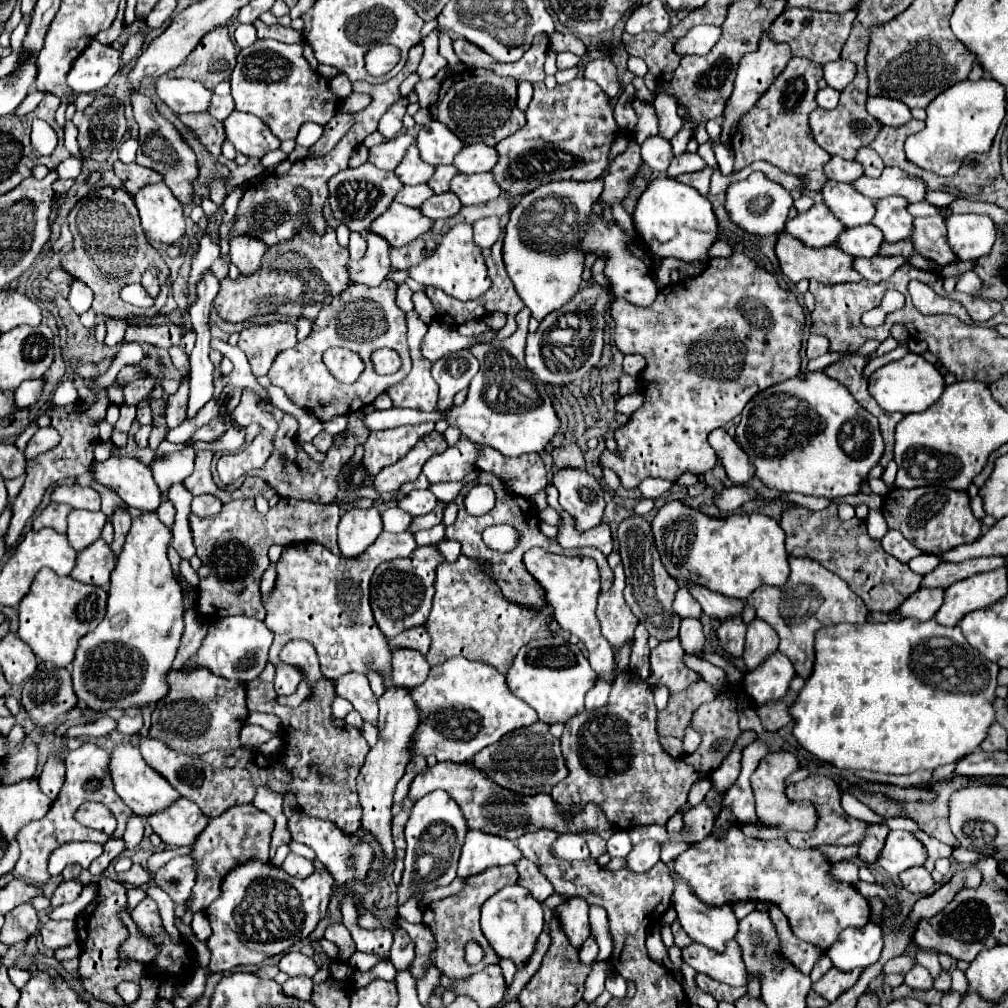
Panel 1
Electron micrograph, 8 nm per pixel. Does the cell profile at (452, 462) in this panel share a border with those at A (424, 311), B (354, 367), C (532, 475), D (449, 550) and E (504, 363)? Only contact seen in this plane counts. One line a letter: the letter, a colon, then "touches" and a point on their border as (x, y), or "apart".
A: apart
B: apart
C: touches (476, 458)
D: apart
E: touches (471, 440)

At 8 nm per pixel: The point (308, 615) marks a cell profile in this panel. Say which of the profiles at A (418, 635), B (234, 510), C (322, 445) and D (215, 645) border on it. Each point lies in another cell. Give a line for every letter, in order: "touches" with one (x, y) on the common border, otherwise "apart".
A: touches (388, 645)
B: touches (316, 542)
C: apart
D: touches (272, 638)

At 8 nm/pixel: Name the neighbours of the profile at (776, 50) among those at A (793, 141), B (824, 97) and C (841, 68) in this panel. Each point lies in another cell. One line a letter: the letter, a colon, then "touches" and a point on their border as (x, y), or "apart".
A: touches (756, 101)
B: apart
C: apart

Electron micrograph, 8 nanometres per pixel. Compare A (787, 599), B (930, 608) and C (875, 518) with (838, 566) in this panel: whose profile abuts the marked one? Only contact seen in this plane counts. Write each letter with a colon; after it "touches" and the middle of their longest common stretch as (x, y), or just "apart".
A: touches (835, 575)
B: touches (907, 598)
C: touches (869, 534)

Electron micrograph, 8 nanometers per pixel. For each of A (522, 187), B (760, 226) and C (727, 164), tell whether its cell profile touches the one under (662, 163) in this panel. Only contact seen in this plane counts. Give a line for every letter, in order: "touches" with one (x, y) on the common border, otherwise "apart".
A: touches (641, 155)
B: apart
C: apart

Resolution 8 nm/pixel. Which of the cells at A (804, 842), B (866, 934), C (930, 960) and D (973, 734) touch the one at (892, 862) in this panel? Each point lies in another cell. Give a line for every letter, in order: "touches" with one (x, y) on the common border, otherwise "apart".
A: apart
B: apart
C: apart
D: apart

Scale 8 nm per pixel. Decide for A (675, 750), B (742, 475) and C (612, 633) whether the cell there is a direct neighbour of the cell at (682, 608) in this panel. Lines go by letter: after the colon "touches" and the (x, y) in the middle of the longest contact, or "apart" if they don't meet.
A: apart
B: apart
C: apart

